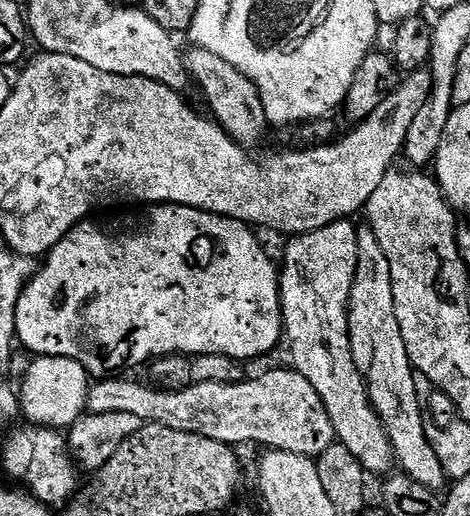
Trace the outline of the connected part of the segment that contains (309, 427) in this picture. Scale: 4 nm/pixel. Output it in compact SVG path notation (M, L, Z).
M269 369L258 377L250 376L248 379L237 382L193 382L183 391L163 393L148 384L132 385L125 379L101 379L90 384L87 398L87 409L90 414L111 415L122 413L123 415L135 415L143 423L150 425L162 425L171 427L175 431L187 431L195 435L203 435L207 439L215 439L224 445L241 447L244 441L254 441L257 445L265 445L270 450L278 453L294 453L317 459L321 453L337 441L337 432L331 423L331 415L327 415L327 407L307 383L307 379L296 369Z

